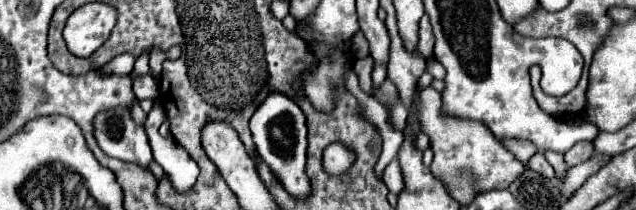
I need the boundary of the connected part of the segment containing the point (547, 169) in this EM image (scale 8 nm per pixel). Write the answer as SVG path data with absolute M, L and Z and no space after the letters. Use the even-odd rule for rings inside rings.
M535 154L535 156L531 156L531 160L527 162L527 166L529 166L531 170L535 170L537 174L547 176L547 178L553 178L553 176L555 176L555 172L553 172L551 164L543 158L543 154Z

